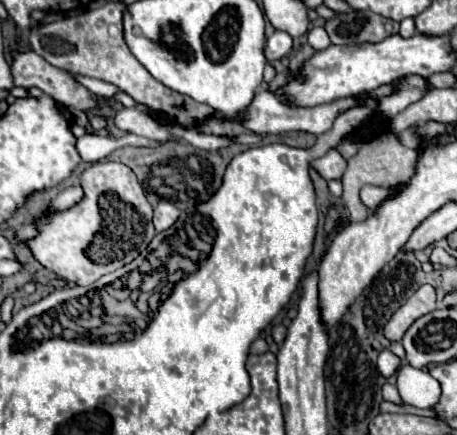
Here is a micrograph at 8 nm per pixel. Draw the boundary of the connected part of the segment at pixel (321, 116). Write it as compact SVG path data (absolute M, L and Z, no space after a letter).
M383 84L381 88L375 88L373 92L363 92L363 94L357 94L357 96L347 96L345 100L333 100L333 104L319 104L317 108L291 108L291 106L285 106L279 102L279 98L271 92L257 92L253 104L247 108L245 114L241 114L243 118L243 126L257 132L257 134L283 134L283 132L295 132L295 130L303 130L303 132L311 132L311 134L323 134L323 132L329 132L335 118L343 112L347 112L349 108L353 106L361 106L365 104L367 100L375 100L379 102L381 98L385 96L391 96L393 92L397 92L395 84Z

